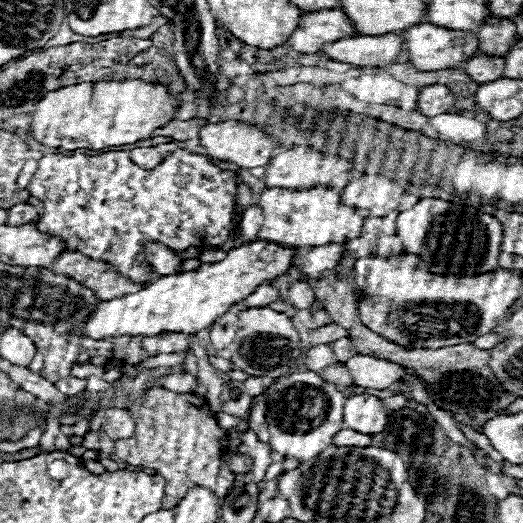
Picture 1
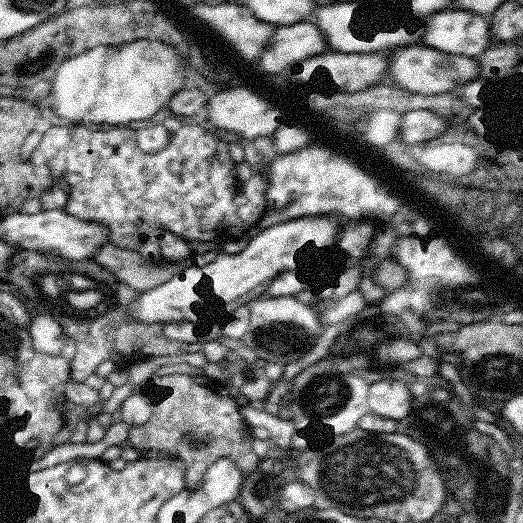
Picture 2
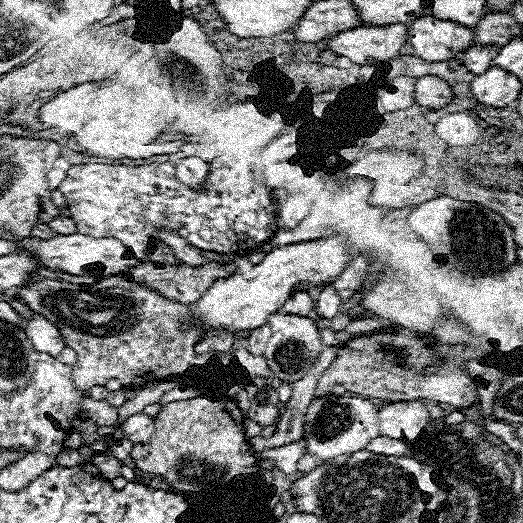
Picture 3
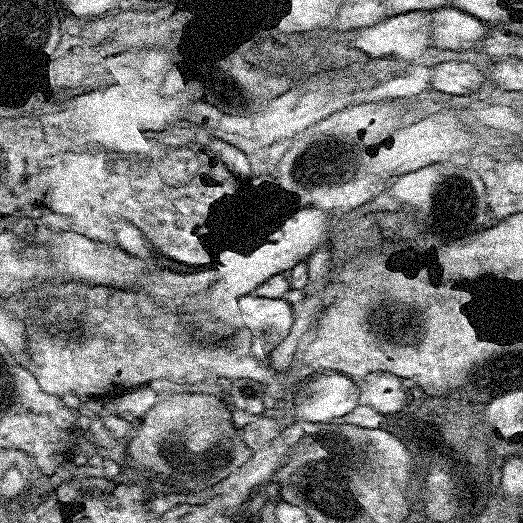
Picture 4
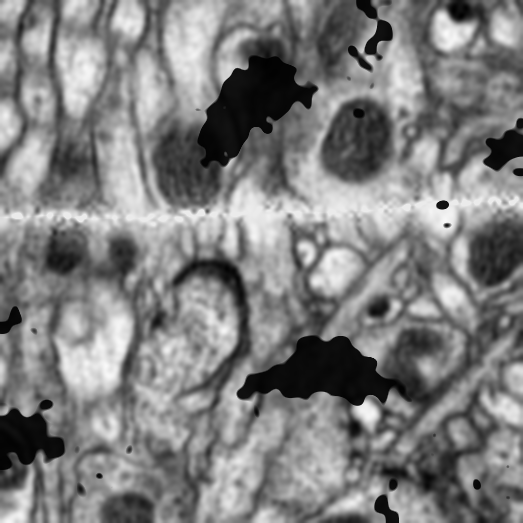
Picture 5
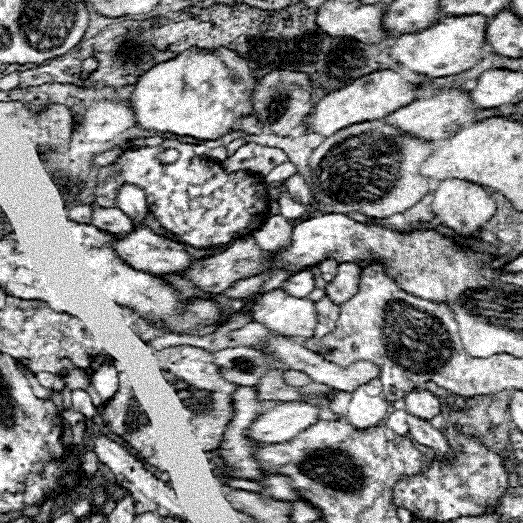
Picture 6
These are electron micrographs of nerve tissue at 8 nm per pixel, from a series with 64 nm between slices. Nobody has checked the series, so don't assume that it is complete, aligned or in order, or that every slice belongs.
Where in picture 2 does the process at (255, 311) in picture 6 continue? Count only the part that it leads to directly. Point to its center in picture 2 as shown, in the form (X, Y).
(283, 330)

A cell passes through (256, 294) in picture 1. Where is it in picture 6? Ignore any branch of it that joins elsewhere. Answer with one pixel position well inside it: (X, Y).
(301, 284)

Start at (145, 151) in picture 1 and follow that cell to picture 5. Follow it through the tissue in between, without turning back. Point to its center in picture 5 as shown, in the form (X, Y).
(163, 282)

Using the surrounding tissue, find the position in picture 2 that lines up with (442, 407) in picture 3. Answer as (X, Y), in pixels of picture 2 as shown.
(426, 384)

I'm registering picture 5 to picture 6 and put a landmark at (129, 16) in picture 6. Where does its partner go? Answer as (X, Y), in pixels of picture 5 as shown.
(5, 383)

